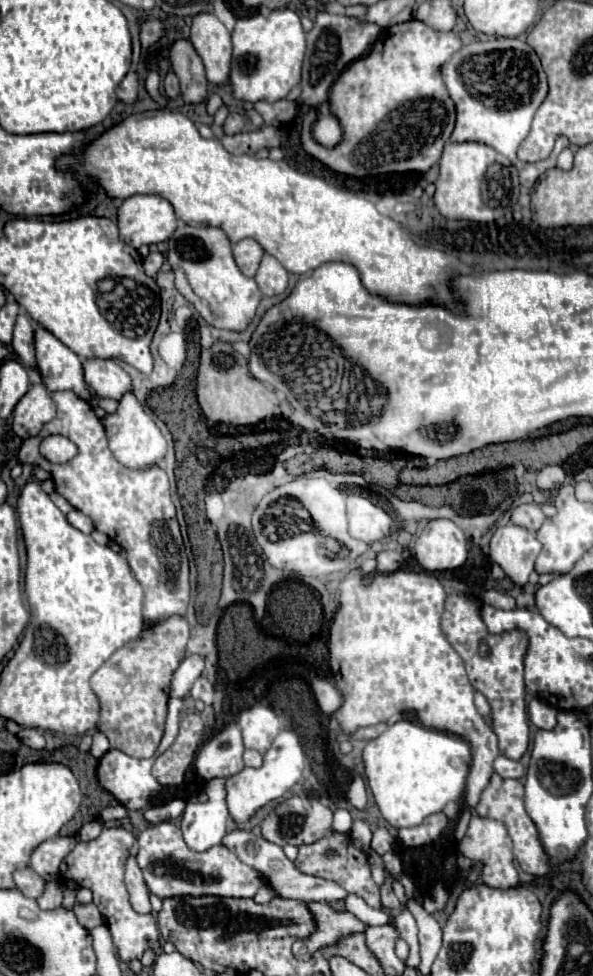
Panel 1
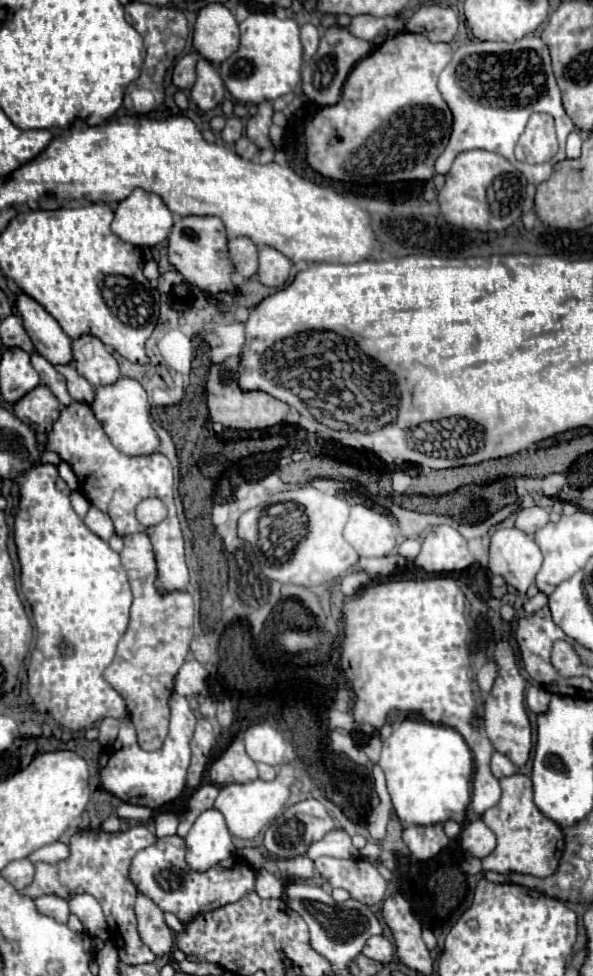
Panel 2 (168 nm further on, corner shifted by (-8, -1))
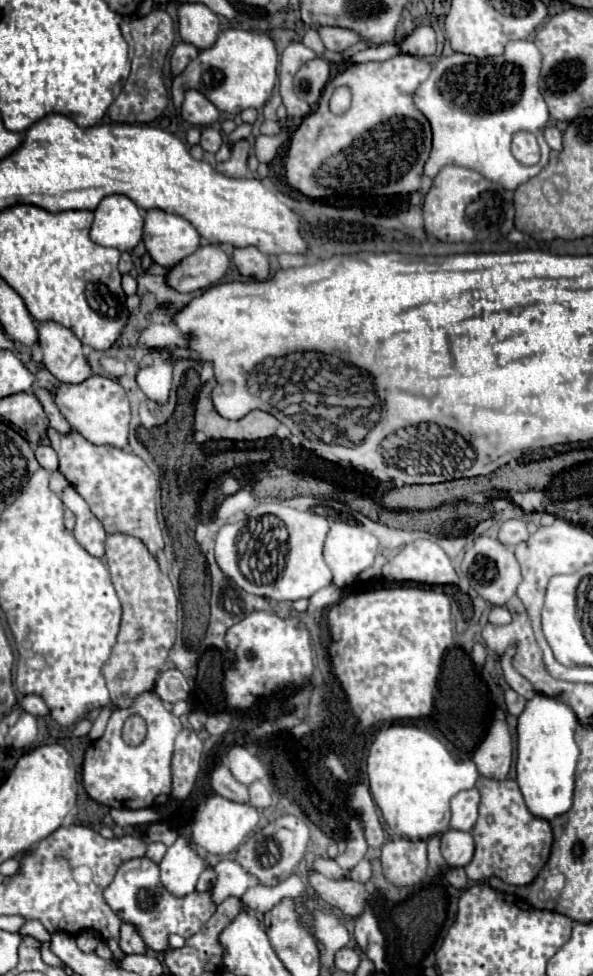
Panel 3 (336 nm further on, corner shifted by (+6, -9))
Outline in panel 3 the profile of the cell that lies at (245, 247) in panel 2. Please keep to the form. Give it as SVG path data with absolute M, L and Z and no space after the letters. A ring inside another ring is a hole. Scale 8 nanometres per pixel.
M216 244L198 248L168 272L168 284L180 292L204 290L218 284L230 266L230 256Z

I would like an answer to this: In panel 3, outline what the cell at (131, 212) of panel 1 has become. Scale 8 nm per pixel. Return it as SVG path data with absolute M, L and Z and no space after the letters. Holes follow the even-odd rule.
M106 196L94 210L94 224L90 238L108 248L130 252L142 242L144 216L128 196Z

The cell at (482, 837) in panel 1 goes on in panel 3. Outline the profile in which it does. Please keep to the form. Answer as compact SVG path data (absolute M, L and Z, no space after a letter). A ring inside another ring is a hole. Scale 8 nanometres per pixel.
M448 830L442 834L442 856L450 866L466 866L474 856L474 838L470 832Z

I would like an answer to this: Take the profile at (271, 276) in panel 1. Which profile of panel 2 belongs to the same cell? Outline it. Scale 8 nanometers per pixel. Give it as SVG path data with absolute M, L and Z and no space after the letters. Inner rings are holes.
M260 246L258 250L258 280L272 288L282 288L290 276L292 262L278 250L270 246Z

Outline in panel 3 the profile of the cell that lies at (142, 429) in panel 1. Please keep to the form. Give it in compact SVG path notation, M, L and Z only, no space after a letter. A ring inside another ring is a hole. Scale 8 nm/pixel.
M90 376L82 384L60 384L56 392L56 404L64 418L74 430L78 430L88 442L96 446L128 446L128 426L130 426L130 404L126 390L112 378Z

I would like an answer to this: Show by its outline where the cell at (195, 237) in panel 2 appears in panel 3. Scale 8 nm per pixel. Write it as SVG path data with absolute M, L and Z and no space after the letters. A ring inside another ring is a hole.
M148 210L144 244L152 260L170 270L200 248L200 234L186 218L162 210Z

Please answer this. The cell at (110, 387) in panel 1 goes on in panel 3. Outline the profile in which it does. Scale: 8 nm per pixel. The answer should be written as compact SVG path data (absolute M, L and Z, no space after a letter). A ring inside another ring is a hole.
M56 322L38 326L40 350L46 370L64 384L80 384L92 376L92 368L84 358L82 342L76 334Z

